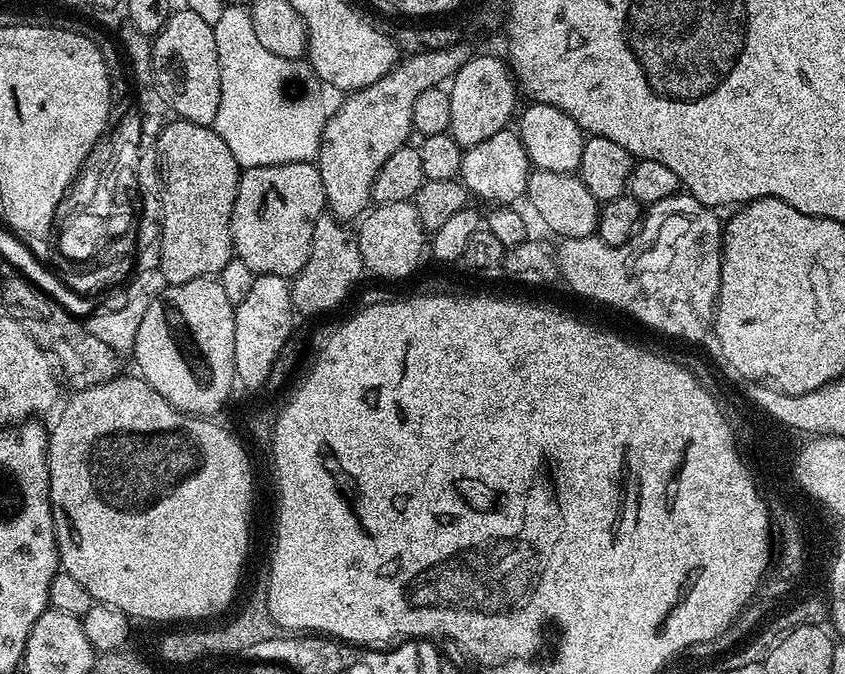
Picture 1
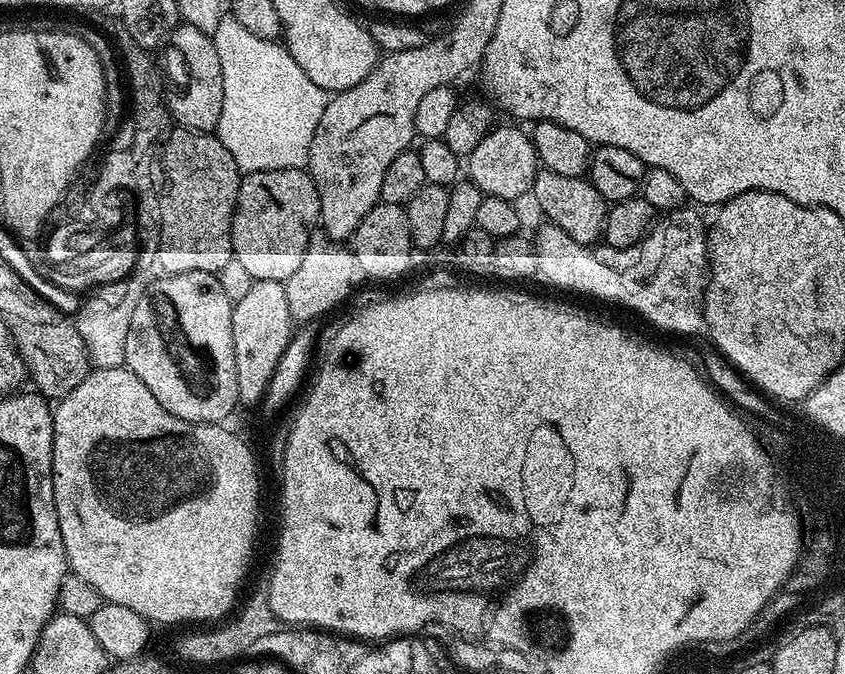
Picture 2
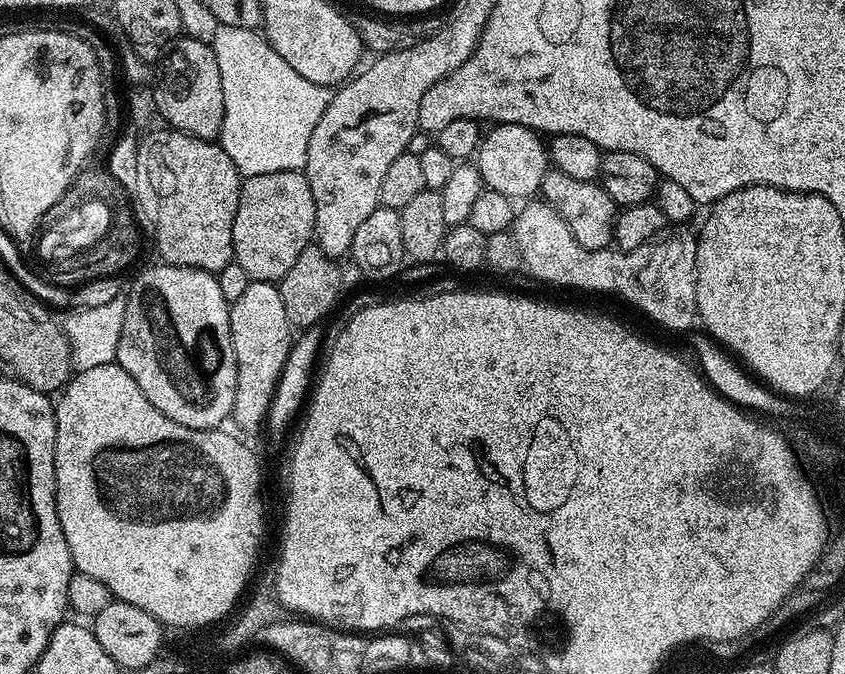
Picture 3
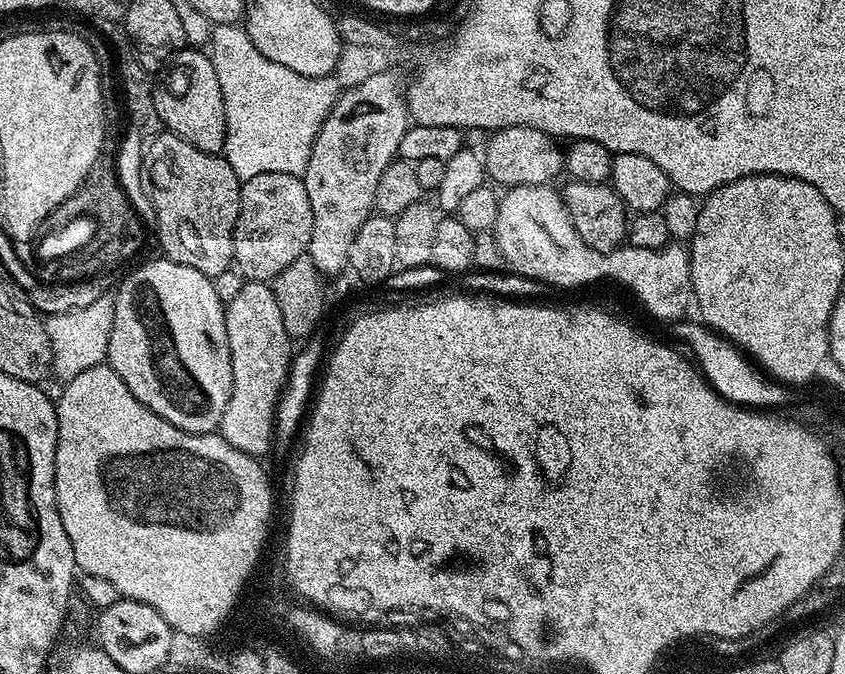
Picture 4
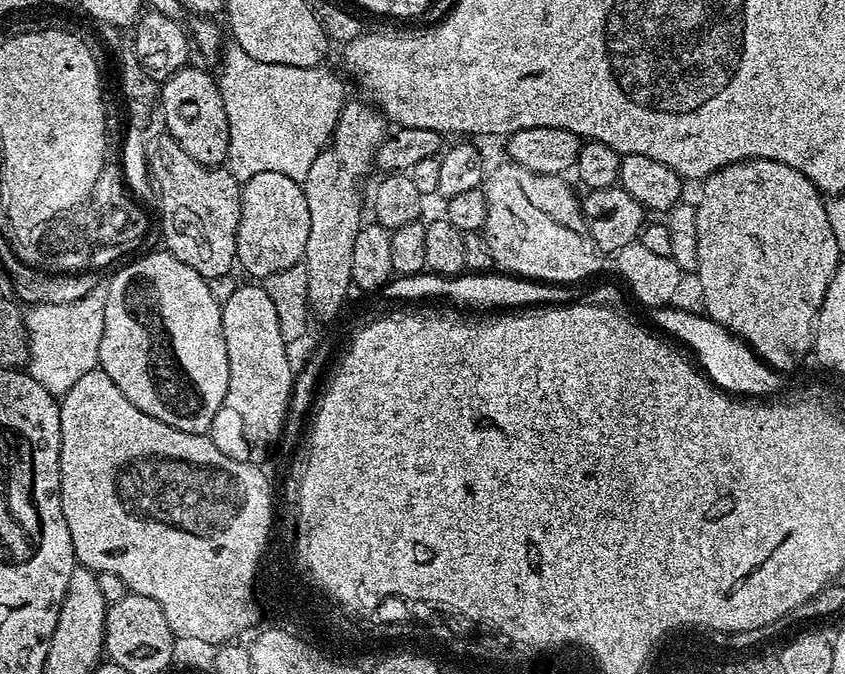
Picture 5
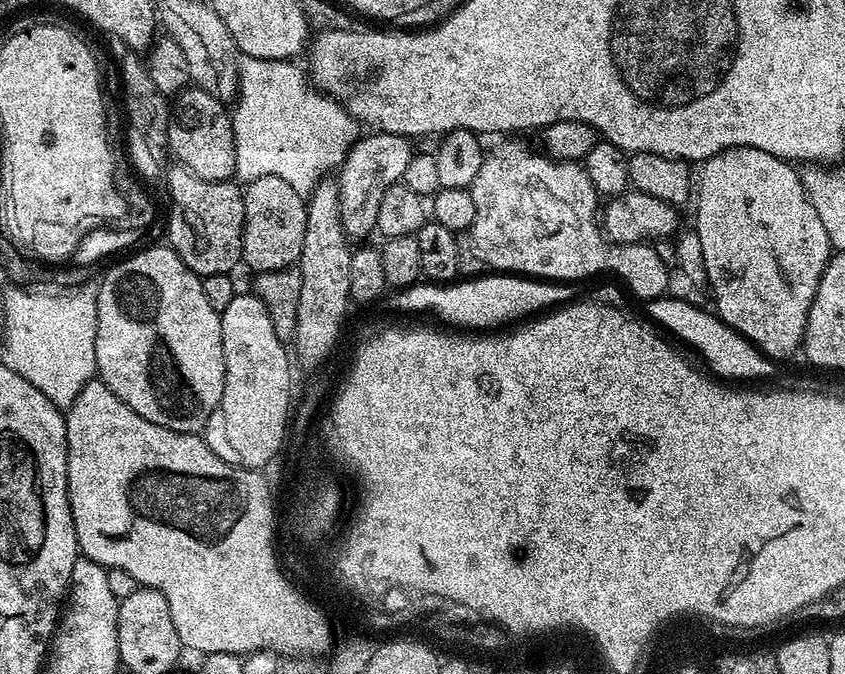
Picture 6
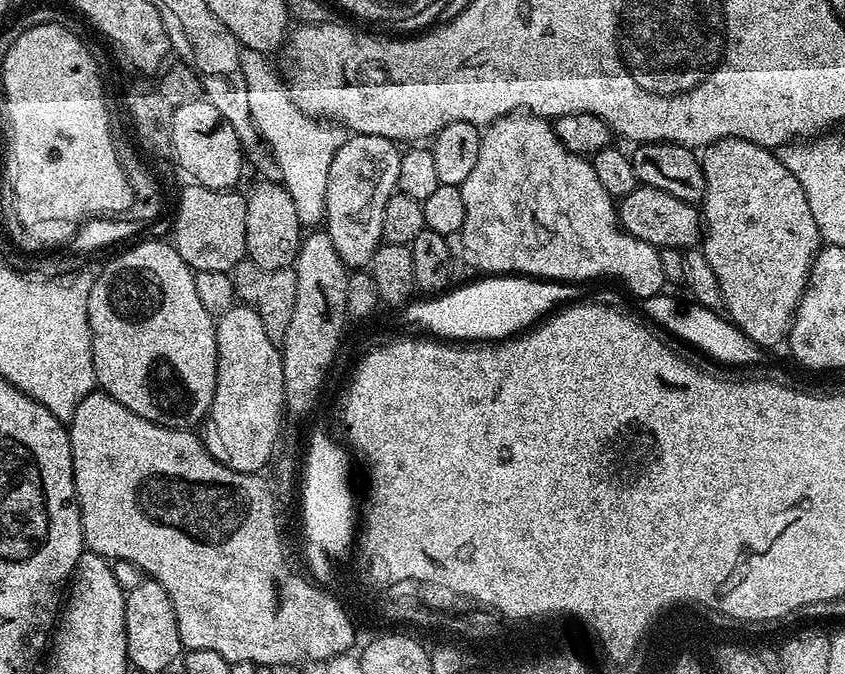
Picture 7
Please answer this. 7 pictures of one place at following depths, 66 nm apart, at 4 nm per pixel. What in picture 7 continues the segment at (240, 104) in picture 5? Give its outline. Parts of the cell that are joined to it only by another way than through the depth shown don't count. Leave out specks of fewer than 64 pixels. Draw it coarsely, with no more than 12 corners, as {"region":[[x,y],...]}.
{"region":[[241,51],[250,114],[301,225],[325,219],[346,139],[307,116],[261,53]]}

